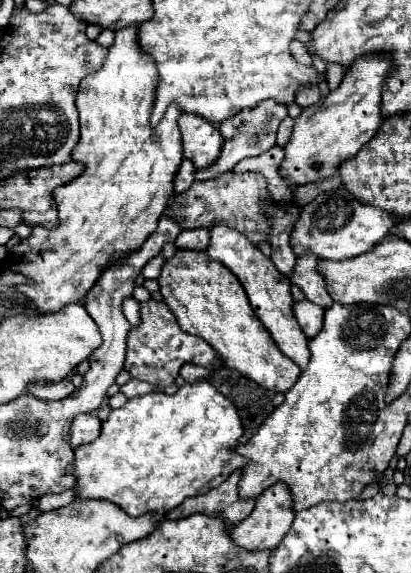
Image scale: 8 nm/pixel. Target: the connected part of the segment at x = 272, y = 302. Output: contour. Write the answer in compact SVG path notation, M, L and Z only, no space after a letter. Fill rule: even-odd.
M226 223L214 225L214 229L210 229L210 235L212 235L210 247L206 249L208 257L220 261L222 265L226 265L230 271L236 273L242 287L246 289L246 295L250 299L254 313L264 323L264 327L272 335L278 349L286 357L290 357L302 371L306 371L306 365L310 361L308 337L306 337L306 333L302 333L302 329L294 317L294 311L292 311L294 299L290 295L290 285L288 285L290 281L286 277L282 277L282 273L278 273L278 269L274 269L274 263L268 257L264 257L256 245L252 245L246 237L242 237L242 233L228 229Z

